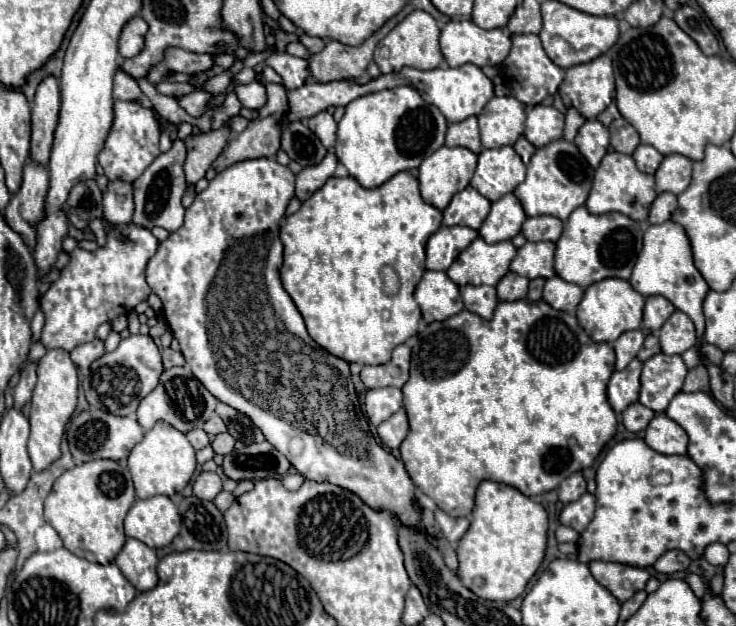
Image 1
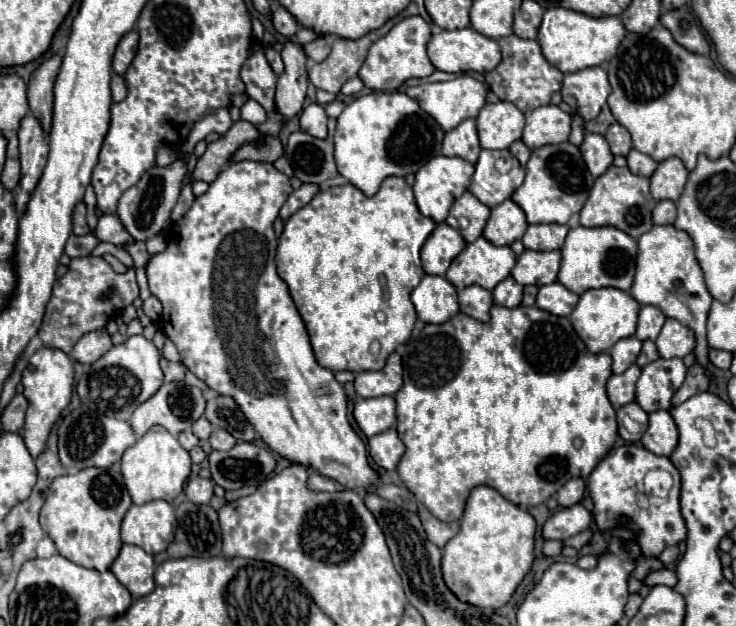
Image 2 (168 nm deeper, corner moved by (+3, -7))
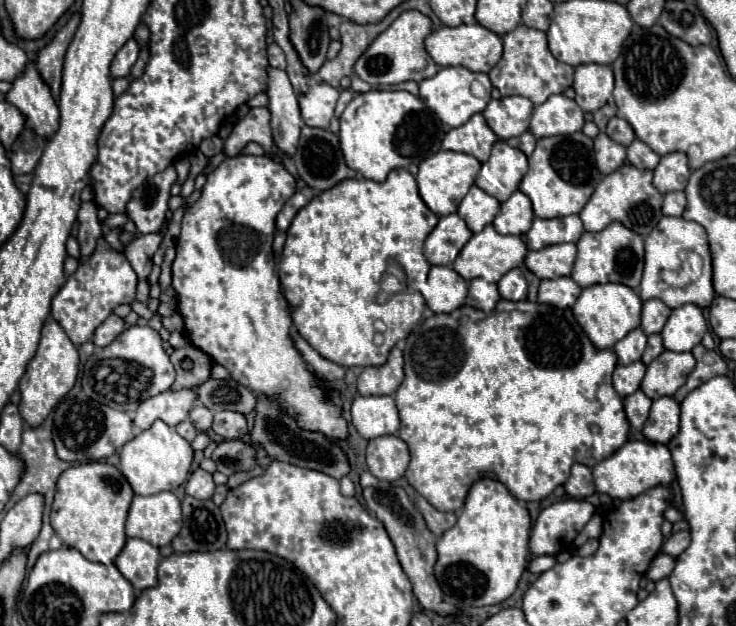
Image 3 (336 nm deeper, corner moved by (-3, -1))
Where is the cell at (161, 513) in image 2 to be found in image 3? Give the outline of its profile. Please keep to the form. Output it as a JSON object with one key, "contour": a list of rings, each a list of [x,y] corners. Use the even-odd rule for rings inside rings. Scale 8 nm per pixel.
{"contour":[[[171,491],[159,495],[135,495],[125,533],[127,537],[139,537],[155,547],[169,545],[181,529],[181,501]]]}

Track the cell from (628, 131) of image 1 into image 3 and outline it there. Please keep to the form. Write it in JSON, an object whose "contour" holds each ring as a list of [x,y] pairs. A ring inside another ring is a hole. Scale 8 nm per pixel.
{"contour":[[[613,117],[613,119],[609,119],[605,133],[607,133],[611,139],[615,139],[617,143],[625,145],[625,147],[635,139],[635,133],[633,133],[631,125],[629,125],[625,119],[621,119],[621,117]]]}

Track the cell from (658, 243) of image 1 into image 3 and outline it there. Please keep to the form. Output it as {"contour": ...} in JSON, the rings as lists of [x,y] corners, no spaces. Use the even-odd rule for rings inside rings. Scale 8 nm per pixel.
{"contour":[[[663,217],[645,239],[641,299],[661,299],[663,303],[667,303],[667,307],[675,309],[685,303],[707,307],[713,297],[715,293],[711,283],[711,253],[705,229],[699,223],[687,221],[683,217]],[[679,257],[683,257],[682,261]]]}

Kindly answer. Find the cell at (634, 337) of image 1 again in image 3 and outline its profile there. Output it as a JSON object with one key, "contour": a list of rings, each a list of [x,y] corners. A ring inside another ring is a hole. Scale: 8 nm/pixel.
{"contour":[[[633,329],[631,333],[627,333],[617,345],[615,345],[615,353],[619,357],[621,365],[629,365],[633,361],[639,361],[643,351],[647,345],[647,337],[643,335],[641,329]]]}

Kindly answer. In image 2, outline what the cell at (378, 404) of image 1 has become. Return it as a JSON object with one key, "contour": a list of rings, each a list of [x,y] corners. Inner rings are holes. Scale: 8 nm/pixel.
{"contour":[[[389,395],[373,397],[373,399],[359,399],[353,409],[353,417],[359,425],[359,429],[373,437],[377,433],[383,433],[389,427],[395,427],[395,399]]]}

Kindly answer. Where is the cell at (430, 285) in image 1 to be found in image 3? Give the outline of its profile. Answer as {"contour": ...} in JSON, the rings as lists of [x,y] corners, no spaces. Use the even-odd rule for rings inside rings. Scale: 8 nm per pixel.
{"contour":[[[431,267],[425,283],[419,285],[427,307],[433,313],[449,313],[465,303],[469,283],[451,267]]]}

